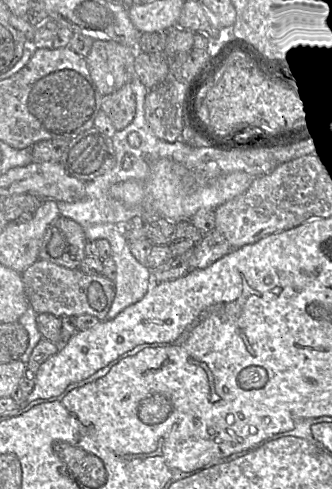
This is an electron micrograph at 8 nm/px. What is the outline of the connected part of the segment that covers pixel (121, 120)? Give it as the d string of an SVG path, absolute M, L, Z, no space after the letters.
M131 84L103 96L101 110L108 116L116 130L126 128L133 121L136 112Z

